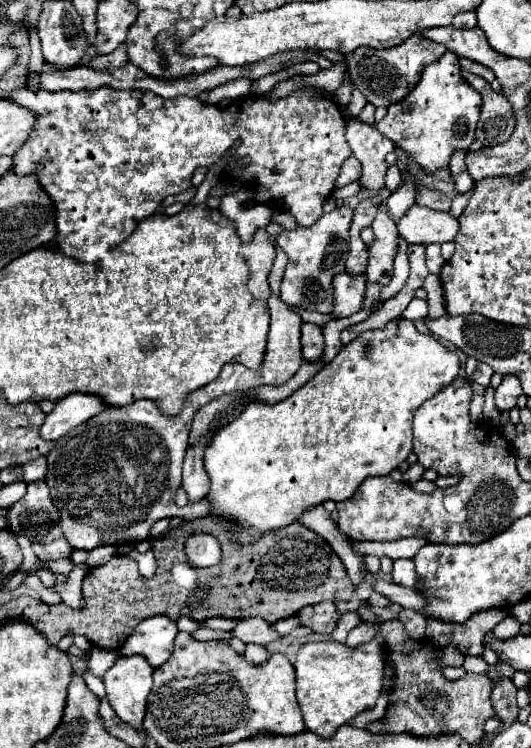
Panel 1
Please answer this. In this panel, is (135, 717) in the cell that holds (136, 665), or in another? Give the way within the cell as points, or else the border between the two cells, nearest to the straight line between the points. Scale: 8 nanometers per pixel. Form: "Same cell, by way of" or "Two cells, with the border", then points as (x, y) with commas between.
Same cell, by way of (136, 717)

